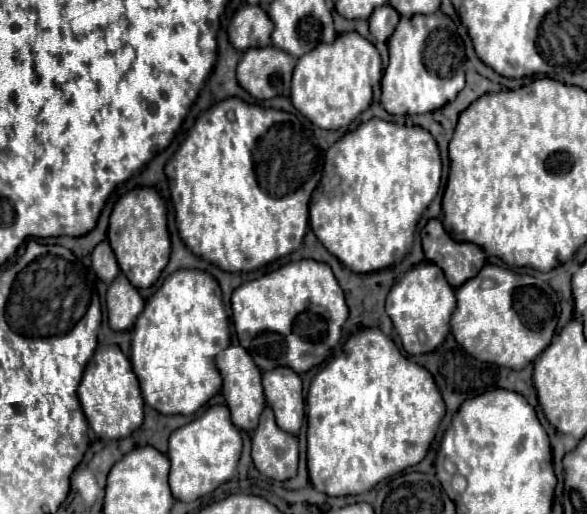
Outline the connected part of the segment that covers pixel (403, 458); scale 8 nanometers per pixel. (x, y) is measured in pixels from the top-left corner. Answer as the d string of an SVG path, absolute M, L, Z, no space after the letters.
M364 328L350 336L344 352L326 362L314 376L308 396L308 472L316 490L328 496L362 494L380 480L418 464L436 436L444 416L444 400L436 388L432 374L404 358L398 346L380 328Z

